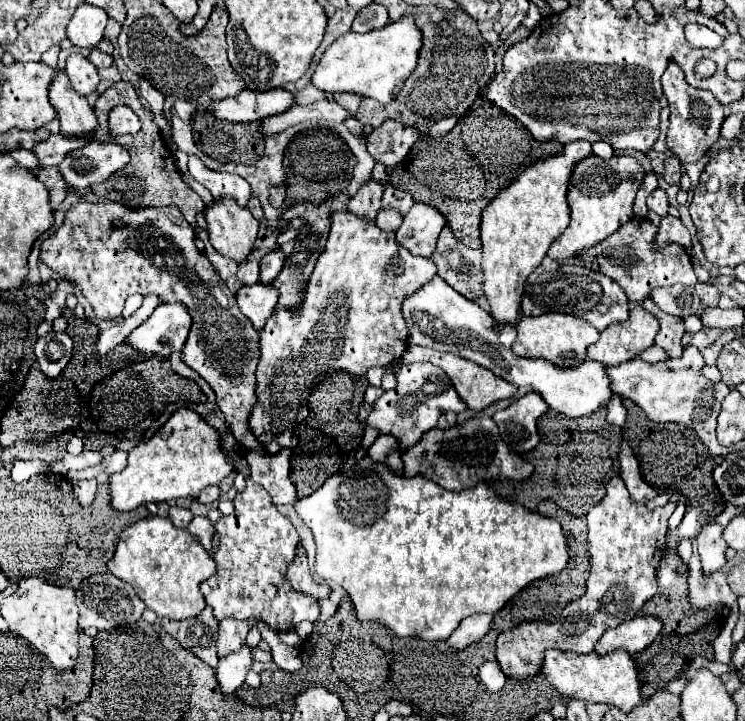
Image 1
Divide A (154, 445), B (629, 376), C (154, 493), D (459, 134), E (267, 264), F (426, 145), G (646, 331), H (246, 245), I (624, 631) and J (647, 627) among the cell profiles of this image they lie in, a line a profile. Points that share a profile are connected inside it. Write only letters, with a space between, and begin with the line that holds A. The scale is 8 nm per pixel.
A C
B
D F
E
G
H
I J

